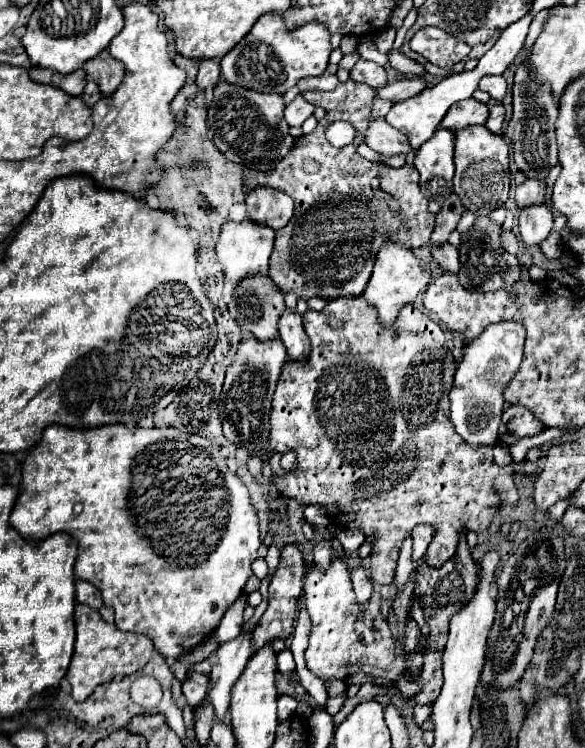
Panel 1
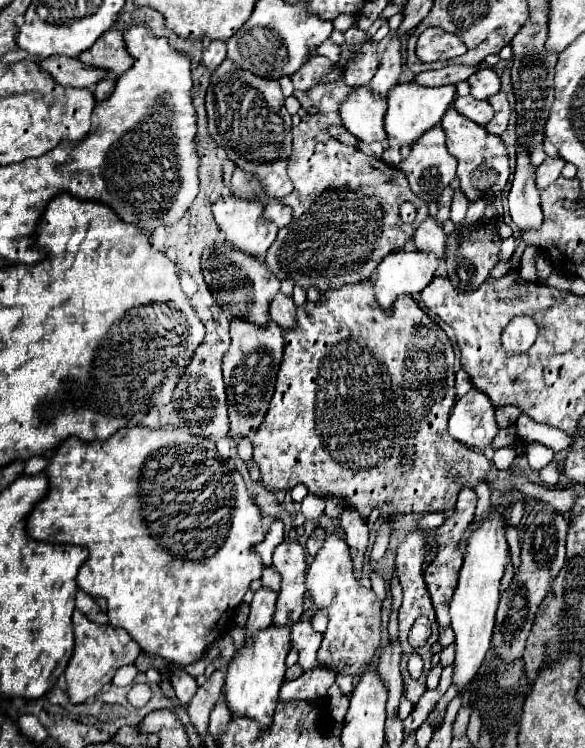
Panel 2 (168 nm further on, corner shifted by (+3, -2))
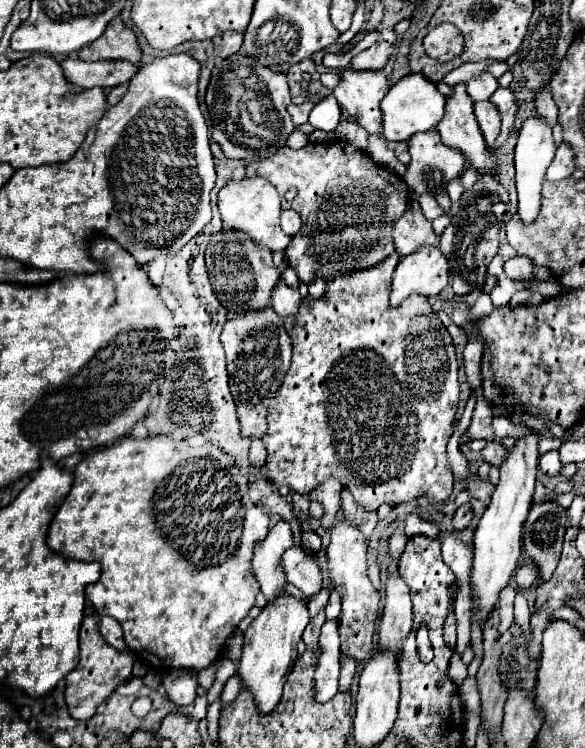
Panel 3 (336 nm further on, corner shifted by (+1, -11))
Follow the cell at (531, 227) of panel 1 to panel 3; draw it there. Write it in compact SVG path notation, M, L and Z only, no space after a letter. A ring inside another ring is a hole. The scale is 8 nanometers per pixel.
M529 117L525 119L519 141L515 147L515 169L517 169L517 195L519 195L519 209L517 215L523 221L523 225L531 225L539 211L541 211L541 185L545 181L545 171L555 155L555 143L551 137L551 127L545 125L541 117Z

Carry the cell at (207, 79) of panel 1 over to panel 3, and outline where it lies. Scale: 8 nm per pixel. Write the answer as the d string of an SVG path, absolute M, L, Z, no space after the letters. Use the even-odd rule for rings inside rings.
M225 31L221 35L221 39L223 39L223 43L219 47L219 57L221 59L225 59L229 55L235 55L239 51L241 43L243 43L243 35L241 33L233 33L233 31Z

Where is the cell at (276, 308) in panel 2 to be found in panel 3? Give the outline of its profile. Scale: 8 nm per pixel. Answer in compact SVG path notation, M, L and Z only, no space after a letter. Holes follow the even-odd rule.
M279 281L279 285L273 291L273 309L277 311L277 315L281 319L285 319L289 315L297 315L299 305L301 305L299 291L293 291L283 281Z

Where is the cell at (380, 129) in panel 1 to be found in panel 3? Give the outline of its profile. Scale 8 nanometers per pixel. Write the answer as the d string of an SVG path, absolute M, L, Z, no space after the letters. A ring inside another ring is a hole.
M345 69L341 73L341 83L335 89L339 107L355 115L355 123L363 127L369 135L379 135L383 125L381 99L387 95L389 83L381 71L353 71Z

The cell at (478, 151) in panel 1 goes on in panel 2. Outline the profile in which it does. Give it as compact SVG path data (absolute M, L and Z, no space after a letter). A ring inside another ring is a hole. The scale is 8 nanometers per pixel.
M451 106L441 120L441 126L447 136L447 150L459 162L457 180L459 180L459 186L465 192L465 196L469 200L477 200L479 196L489 198L489 196L495 196L497 192L501 192L507 184L507 178L509 178L509 158L507 158L507 150L505 150L501 138L487 134L483 126L461 116Z

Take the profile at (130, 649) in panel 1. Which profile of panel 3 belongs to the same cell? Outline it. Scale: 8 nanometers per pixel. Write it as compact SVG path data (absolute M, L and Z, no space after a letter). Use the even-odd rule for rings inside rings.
M85 617L81 631L79 631L79 647L81 647L81 659L79 665L67 675L67 687L65 687L65 701L69 707L69 713L75 719L87 721L95 715L97 707L117 689L117 685L125 683L131 677L135 657L131 651L117 651L111 647L97 629L97 617Z

